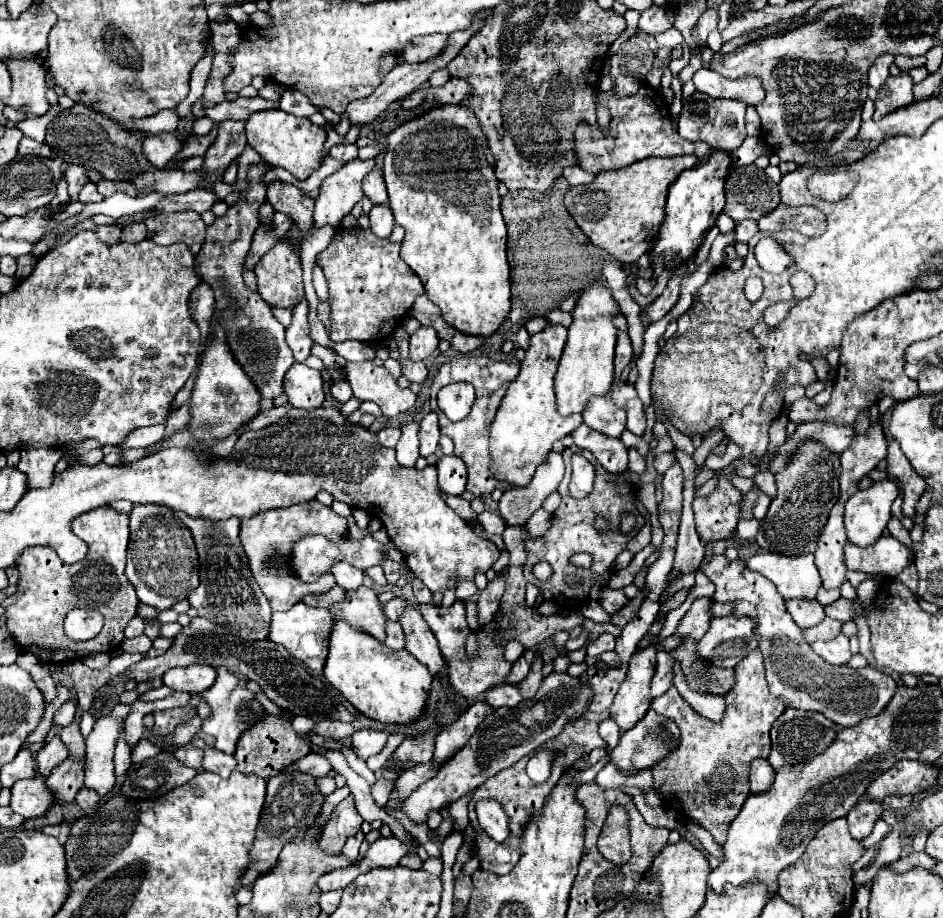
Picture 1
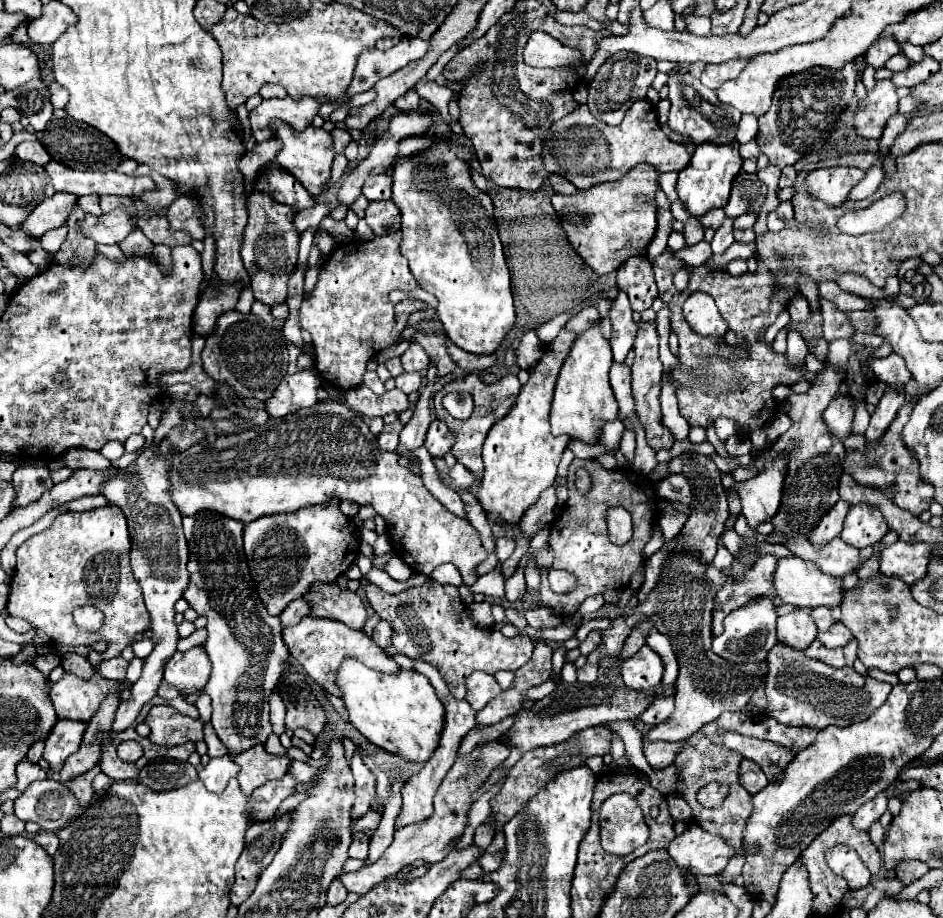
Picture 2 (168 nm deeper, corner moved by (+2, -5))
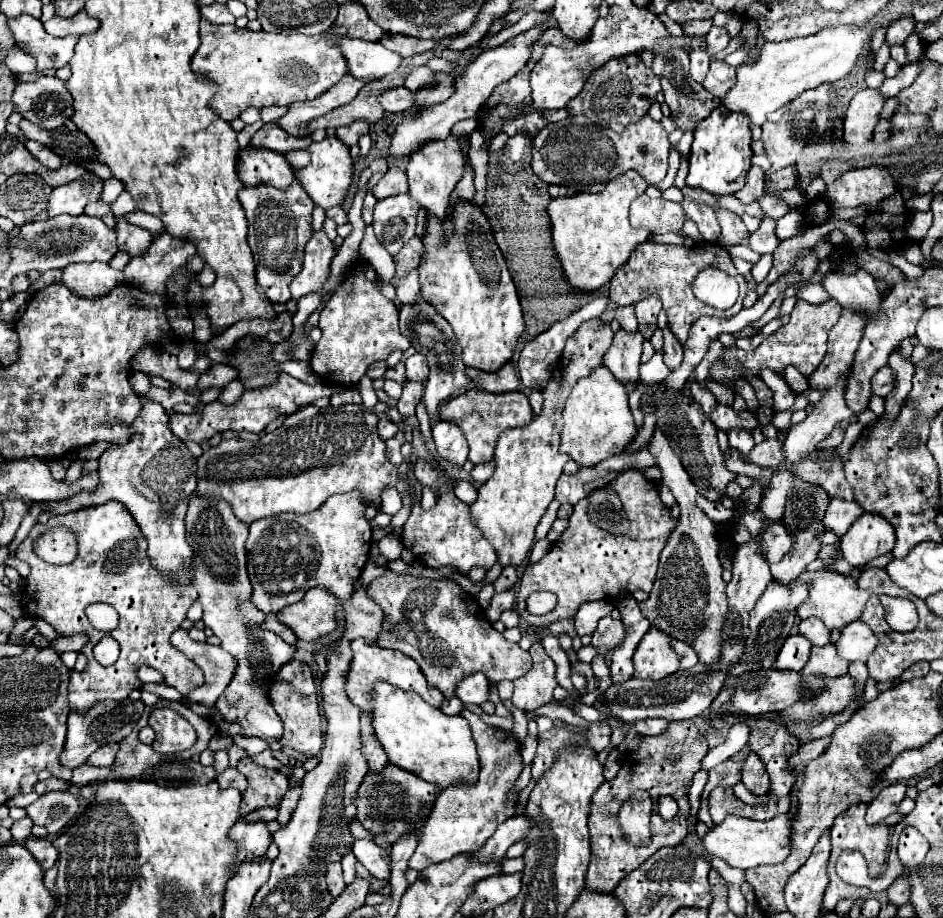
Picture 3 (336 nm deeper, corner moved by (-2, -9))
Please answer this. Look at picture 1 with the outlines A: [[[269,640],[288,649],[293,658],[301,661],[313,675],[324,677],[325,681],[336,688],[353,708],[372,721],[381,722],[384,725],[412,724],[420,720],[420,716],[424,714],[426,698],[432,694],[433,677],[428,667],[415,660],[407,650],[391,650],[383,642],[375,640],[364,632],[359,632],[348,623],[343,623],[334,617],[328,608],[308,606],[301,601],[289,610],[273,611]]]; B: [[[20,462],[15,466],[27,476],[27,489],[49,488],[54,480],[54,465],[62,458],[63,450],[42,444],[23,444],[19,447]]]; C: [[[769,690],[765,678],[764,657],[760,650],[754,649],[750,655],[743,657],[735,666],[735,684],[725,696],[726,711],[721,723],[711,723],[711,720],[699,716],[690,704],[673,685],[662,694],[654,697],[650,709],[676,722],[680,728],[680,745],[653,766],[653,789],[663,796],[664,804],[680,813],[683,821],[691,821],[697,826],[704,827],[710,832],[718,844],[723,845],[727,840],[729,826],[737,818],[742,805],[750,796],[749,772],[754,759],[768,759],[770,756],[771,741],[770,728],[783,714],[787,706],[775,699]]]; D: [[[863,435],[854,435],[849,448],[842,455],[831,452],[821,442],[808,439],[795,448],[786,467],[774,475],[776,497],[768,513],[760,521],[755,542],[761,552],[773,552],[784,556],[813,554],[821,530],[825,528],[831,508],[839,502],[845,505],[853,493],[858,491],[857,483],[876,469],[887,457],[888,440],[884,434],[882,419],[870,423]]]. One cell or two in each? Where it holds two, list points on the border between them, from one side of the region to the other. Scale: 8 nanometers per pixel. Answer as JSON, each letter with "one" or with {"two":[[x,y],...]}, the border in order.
{"A":{"two":[[336,618],[329,636],[323,676]]},"B":"one","C":"one","D":{"two":[[841,455],[840,495],[838,501]]}}

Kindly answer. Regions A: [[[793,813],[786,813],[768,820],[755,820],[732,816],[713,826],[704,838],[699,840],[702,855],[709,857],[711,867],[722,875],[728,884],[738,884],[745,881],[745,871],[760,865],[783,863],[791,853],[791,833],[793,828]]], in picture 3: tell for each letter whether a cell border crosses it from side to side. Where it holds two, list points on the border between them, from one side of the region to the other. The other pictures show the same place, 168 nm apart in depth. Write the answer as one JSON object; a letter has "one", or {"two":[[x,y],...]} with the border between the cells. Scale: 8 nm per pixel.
{"A":{"two":[[708,856],[715,855],[731,867],[736,866],[745,870]]}}

